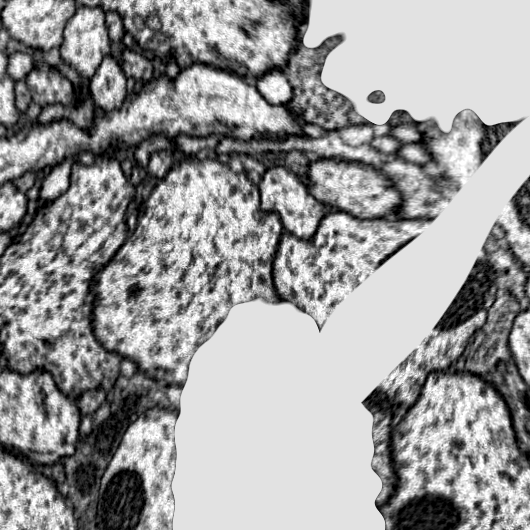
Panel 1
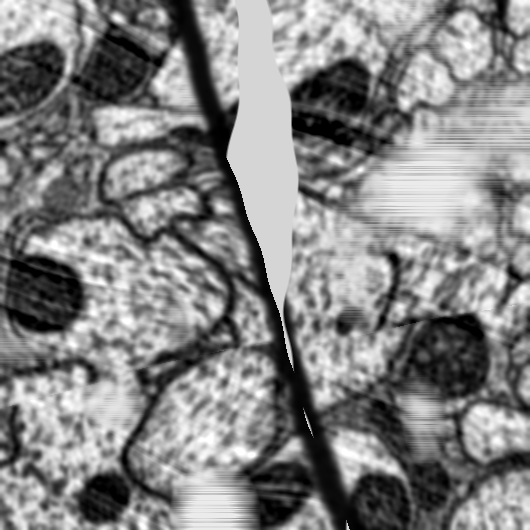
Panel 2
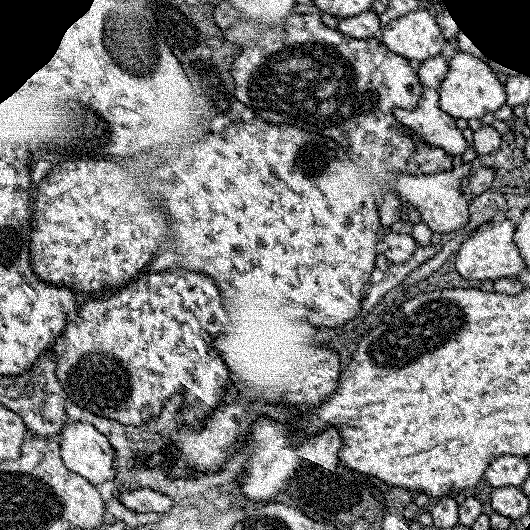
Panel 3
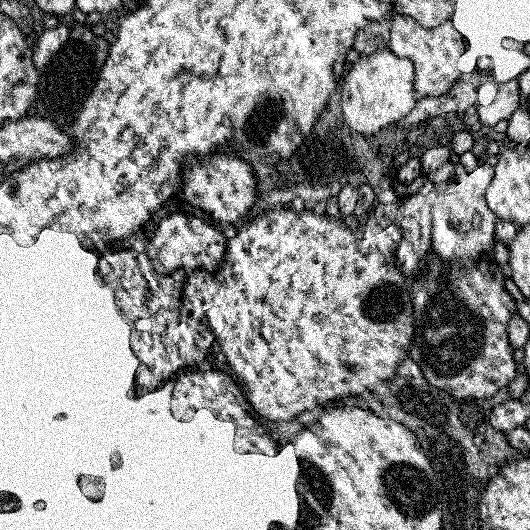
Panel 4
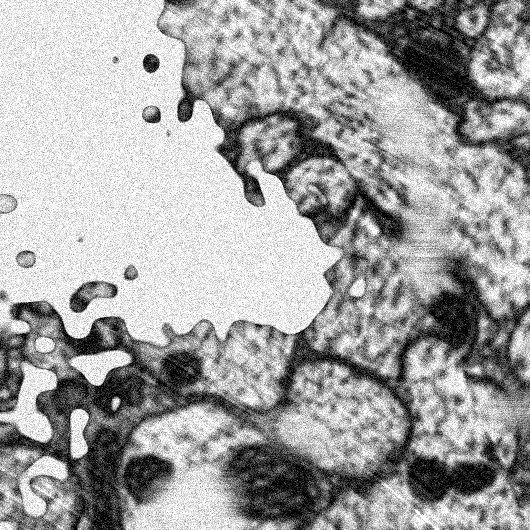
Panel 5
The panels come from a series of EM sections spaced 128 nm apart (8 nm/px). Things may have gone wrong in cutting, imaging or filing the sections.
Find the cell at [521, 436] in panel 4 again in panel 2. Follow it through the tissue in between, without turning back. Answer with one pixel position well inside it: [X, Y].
[454, 449]

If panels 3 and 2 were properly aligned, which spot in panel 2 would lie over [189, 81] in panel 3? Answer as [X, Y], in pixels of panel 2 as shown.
[387, 444]

